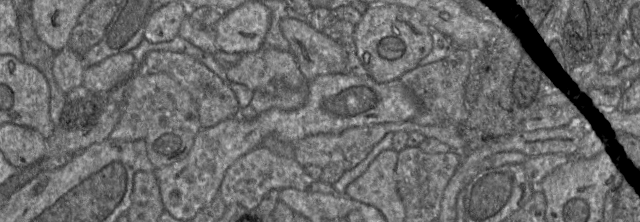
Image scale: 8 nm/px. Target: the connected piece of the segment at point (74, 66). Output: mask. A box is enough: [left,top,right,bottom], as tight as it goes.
[53,46,86,93]

